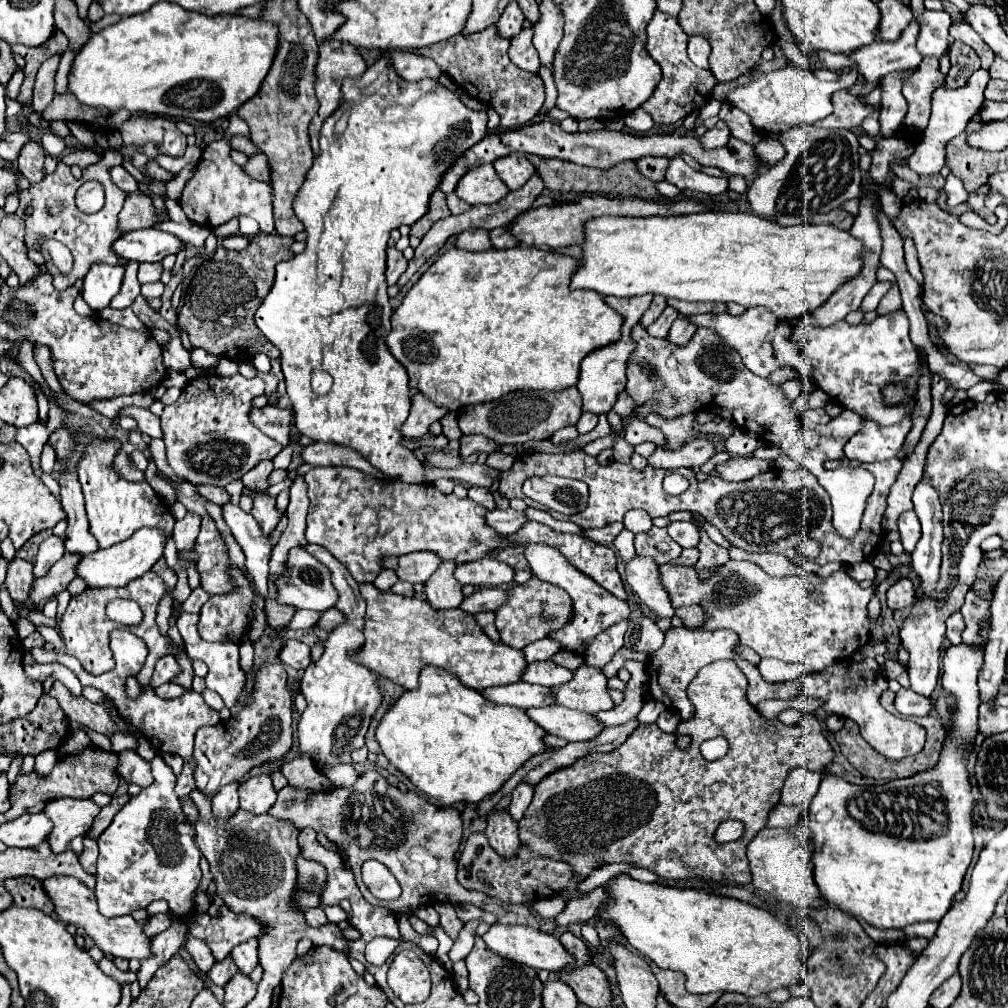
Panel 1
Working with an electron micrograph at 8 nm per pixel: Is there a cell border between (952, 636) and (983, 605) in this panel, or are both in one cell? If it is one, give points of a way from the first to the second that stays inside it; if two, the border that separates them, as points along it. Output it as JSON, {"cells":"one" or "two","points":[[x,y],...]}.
{"cells":"two","points":[[960,613],[963,615],[965,623],[965,629],[962,633],[962,643]]}

